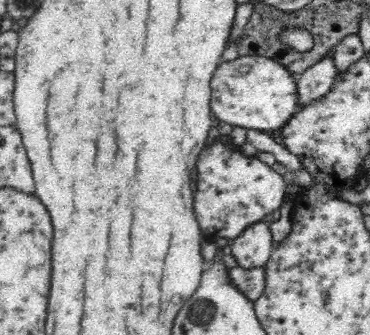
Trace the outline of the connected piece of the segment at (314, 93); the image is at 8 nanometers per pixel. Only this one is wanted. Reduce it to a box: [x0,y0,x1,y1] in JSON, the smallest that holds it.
[297,54,339,109]

